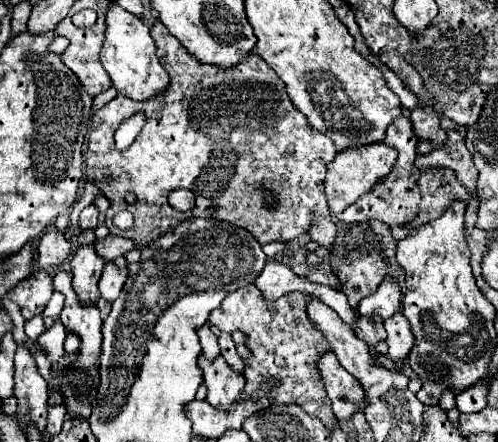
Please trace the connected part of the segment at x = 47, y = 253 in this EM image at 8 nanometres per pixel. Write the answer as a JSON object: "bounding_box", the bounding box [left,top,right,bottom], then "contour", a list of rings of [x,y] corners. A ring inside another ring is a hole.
{"bounding_box":[36,231,72,269],"contour":[[[48,231],[40,237],[36,249],[36,265],[38,269],[54,269],[62,265],[72,253],[70,241],[60,231]]]}

